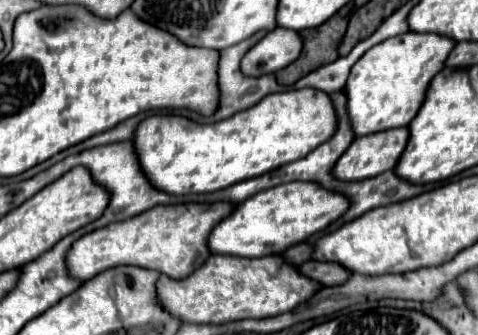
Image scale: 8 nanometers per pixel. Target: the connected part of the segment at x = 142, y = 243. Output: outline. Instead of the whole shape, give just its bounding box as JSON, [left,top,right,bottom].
[67,202,235,282]

